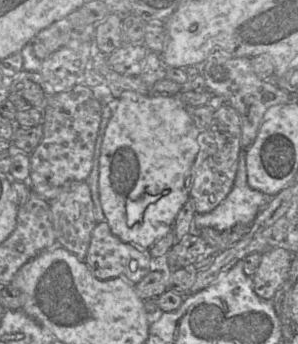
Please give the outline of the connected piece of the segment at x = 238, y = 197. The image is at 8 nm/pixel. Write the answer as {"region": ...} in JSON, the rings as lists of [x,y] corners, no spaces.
{"region":[[[241,149],[239,153],[237,173],[231,192],[213,211],[206,214],[195,213],[192,231],[199,232],[202,228],[210,227],[218,232],[224,232],[236,225],[251,225],[257,214],[265,206],[267,198],[272,198],[249,186],[247,181],[246,153],[247,149]]]}

